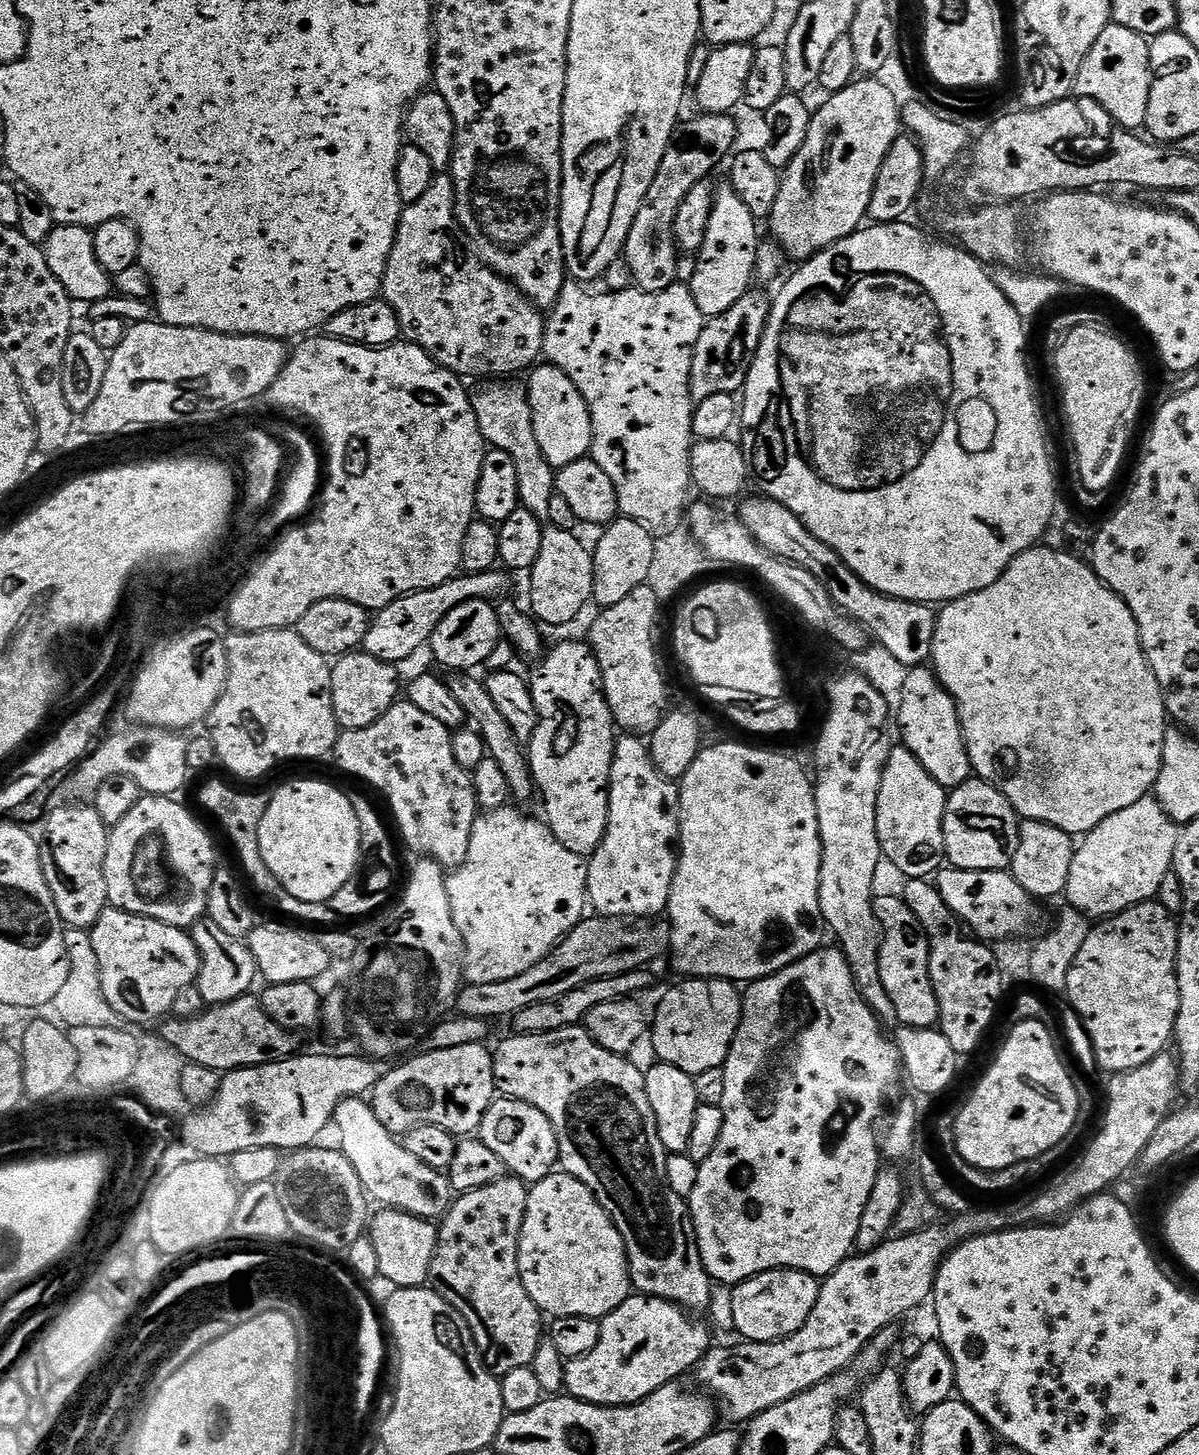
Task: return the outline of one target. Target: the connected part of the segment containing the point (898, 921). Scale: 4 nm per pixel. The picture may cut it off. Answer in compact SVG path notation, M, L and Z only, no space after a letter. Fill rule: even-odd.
M899 895L880 896L873 899L874 914L878 914L878 922L882 926L882 950L880 951L880 969L882 970L882 986L886 986L886 994L890 994L890 1002L894 1002L897 1021L906 1028L936 1028L940 1022L938 998L934 994L934 986L930 978L930 950L926 930L922 930L922 922L914 918L910 906Z

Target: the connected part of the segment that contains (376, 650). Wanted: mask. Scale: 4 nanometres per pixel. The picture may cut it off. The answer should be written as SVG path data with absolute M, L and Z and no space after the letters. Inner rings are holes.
M504 570L457 574L442 586L411 592L408 596L398 598L371 617L362 645L363 651L387 664L403 665L403 660L410 659L423 644L425 647L431 641L438 622L442 622L442 618L446 618L454 606L462 606L462 602L471 600L499 601L508 588L508 579L509 573Z

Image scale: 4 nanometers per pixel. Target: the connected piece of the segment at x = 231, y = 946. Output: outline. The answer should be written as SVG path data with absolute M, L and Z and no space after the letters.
M207 918L193 924L190 935L200 955L200 975L194 986L202 994L205 1005L229 1004L253 991L252 983L258 980L258 973L254 954L250 954L244 940L226 934L226 930L218 927L218 922Z

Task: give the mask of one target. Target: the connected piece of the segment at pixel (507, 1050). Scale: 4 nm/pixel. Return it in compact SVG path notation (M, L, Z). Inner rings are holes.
M573 1026L570 1028L559 1028L549 1032L539 1032L533 1036L527 1034L512 1034L509 1040L501 1042L497 1048L494 1048L492 1065L494 1066L494 1078L496 1079L496 1091L501 1097L510 1100L521 1100L546 1114L550 1118L550 1126L558 1134L558 1150L560 1151L559 1167L568 1175L578 1178L589 1188L598 1198L600 1205L608 1211L610 1218L618 1226L618 1234L622 1234L624 1249L628 1251L628 1266L630 1269L630 1284L637 1293L647 1297L662 1298L671 1304L677 1304L692 1314L704 1312L708 1308L708 1303L712 1300L712 1287L714 1281L704 1268L704 1263L700 1257L700 1251L696 1245L696 1235L694 1226L690 1219L687 1200L678 1198L674 1190L666 1182L666 1162L670 1153L662 1146L662 1138L658 1138L658 1126L654 1118L654 1110L650 1110L650 1098L646 1098L646 1082L644 1081L644 1072L636 1064L631 1064L627 1055L611 1053L610 1050L603 1049L597 1041L589 1034L584 1026Z

